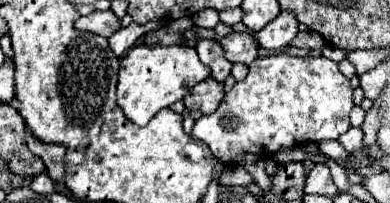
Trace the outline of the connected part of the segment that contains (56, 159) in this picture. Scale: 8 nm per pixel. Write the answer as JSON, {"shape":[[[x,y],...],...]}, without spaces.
{"shape":[[[32,131],[26,133],[26,141],[28,141],[30,151],[44,161],[46,173],[54,181],[64,181],[64,153],[66,153],[66,147],[56,145],[56,143],[44,143]]]}

